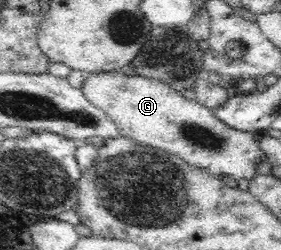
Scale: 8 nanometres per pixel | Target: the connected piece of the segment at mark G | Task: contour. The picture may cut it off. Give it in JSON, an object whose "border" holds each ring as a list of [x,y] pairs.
{"border":[[[117,71],[88,73],[81,89],[93,105],[117,124],[123,137],[139,145],[161,148],[195,168],[207,170],[211,175],[219,178],[227,175],[236,181],[255,179],[255,165],[265,159],[258,134],[225,125],[213,115],[212,109],[185,98],[161,80]]]}

